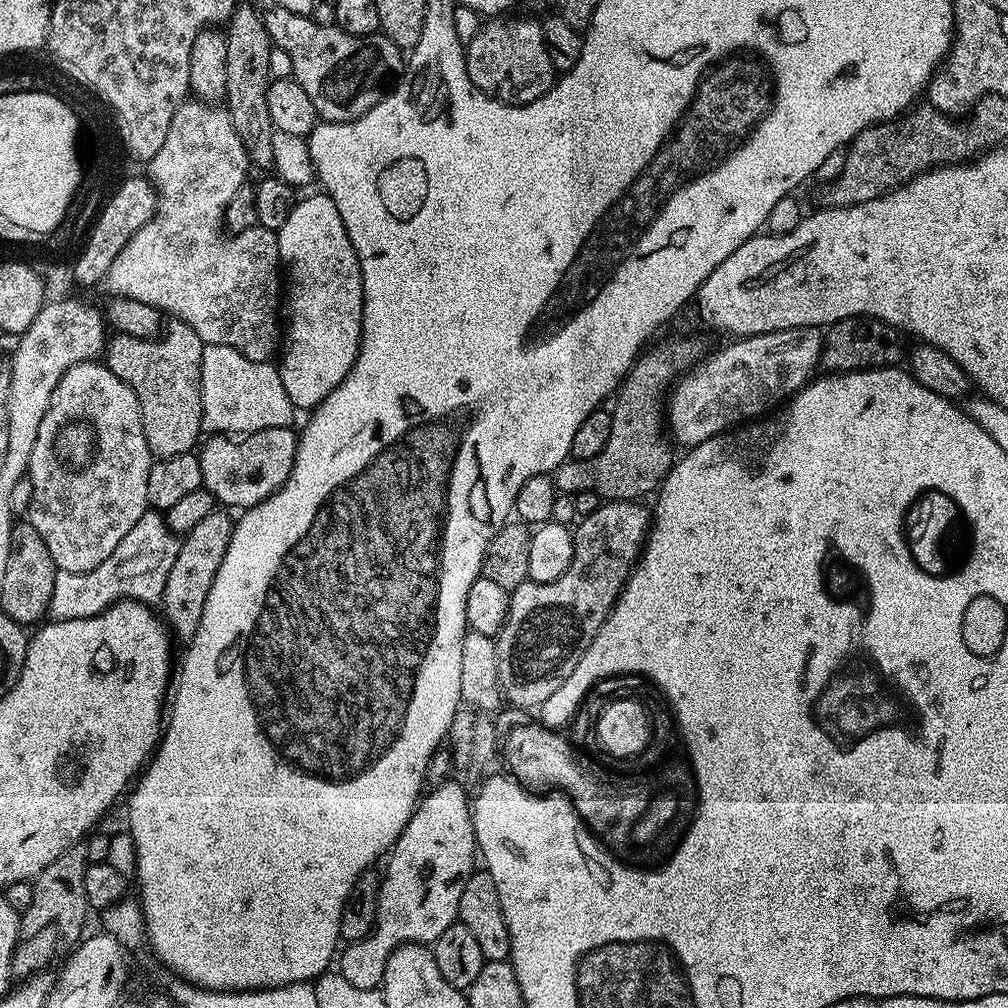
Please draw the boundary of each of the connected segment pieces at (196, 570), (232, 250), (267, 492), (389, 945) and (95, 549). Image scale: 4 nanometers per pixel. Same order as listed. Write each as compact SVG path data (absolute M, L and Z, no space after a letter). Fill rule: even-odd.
M224 510L212 511L198 526L189 530L180 540L178 558L174 558L174 566L170 566L170 578L166 578L162 597L162 619L177 637L181 636L181 641L191 640L198 630L198 622L202 622L202 606L206 606L206 594L210 594L210 586L218 574L218 566L222 564L226 546L232 537L234 520L227 515L231 516Z
M195 98L185 100L183 104L178 106L178 110L166 130L166 142L162 142L162 150L158 150L158 154L154 154L154 158L147 161L146 168L148 168L149 172L147 172L147 175L150 177L152 185L156 188L156 213L154 214L154 218L150 218L150 222L146 222L146 226L142 226L142 230L138 230L132 235L130 242L122 250L122 254L118 254L114 258L114 262L110 266L106 277L106 285L108 284L110 290L109 293L112 296L125 296L138 302L146 302L150 306L160 309L161 313L167 315L169 312L169 317L181 320L184 324L189 324L194 330L194 334L198 334L198 338L202 338L205 344L230 346L234 350L240 351L246 358L271 361L273 359L272 351L275 348L277 351L278 341L282 336L282 328L278 323L278 313L282 308L282 265L280 263L280 251L278 250L276 233L270 230L257 226L255 228L247 228L235 234L229 234L225 229L224 208L230 202L230 198L234 198L235 192L249 179L248 168L250 169L250 161L246 150L242 146L242 138L238 138L238 134L230 122L227 111L223 107L206 104Z
M291 427L262 429L239 438L227 434L209 435L208 441L205 439L198 448L202 487L213 496L217 505L228 510L247 510L269 500L286 478L290 478L294 466L298 436L292 431Z
M437 783L437 788L432 793L429 791L421 799L412 812L410 822L406 822L402 834L387 853L388 865L382 868L380 893L376 907L376 925L372 927L372 932L366 938L351 941L345 947L348 949L345 952L343 949L339 953L340 976L346 978L350 986L358 986L358 990L379 989L383 985L384 967L395 948L401 948L404 944L431 946L436 943L442 930L446 930L446 926L457 923L462 902L462 890L466 890L466 882L472 877L477 867L478 849L472 821L472 800L464 793L462 785L446 783Z
M87 360L81 364L70 366L70 370L66 370L62 374L62 378L50 398L50 406L38 426L38 438L34 438L34 450L30 450L30 462L26 473L26 479L32 483L32 501L26 513L27 523L32 524L34 530L38 530L38 534L42 534L42 542L46 542L46 550L50 550L50 558L54 558L59 571L89 572L94 570L94 566L102 566L102 562L106 562L106 558L110 558L110 554L114 554L114 546L118 546L118 542L122 542L122 538L126 538L127 532L134 527L134 522L138 522L138 518L142 518L142 514L149 511L150 505L146 498L146 478L150 478L150 466L153 459L152 451L148 449L146 442L146 434L142 430L138 398L132 387L125 380L114 375L108 369L107 363Z

